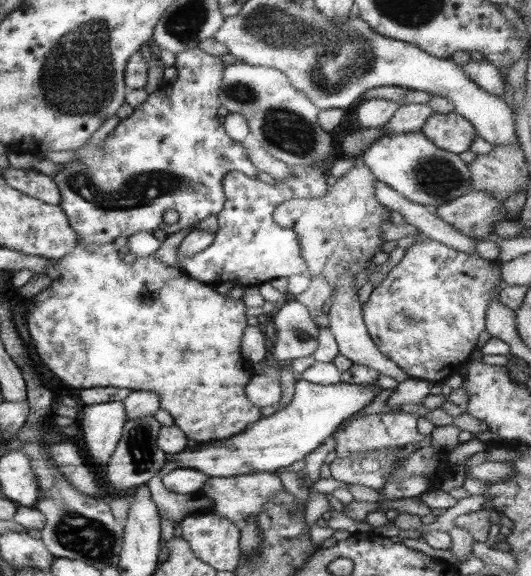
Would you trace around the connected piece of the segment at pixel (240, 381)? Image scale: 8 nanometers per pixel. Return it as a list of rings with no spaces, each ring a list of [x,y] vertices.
[[[78,240],[77,247],[72,253],[57,260],[56,269],[61,273],[58,280],[52,280],[45,290],[33,297],[34,308],[28,313],[26,327],[28,327],[34,343],[33,348],[36,350],[36,355],[62,383],[80,390],[94,387],[118,387],[118,389],[130,389],[130,391],[152,391],[160,396],[161,408],[170,413],[173,417],[173,424],[186,434],[188,440],[193,440],[198,444],[230,439],[232,435],[244,431],[249,425],[262,418],[260,407],[252,405],[246,395],[246,387],[248,387],[254,371],[251,368],[252,363],[248,363],[241,355],[243,332],[247,327],[246,307],[242,299],[219,294],[216,292],[215,285],[192,279],[183,270],[164,264],[157,259],[155,253],[142,255],[132,264],[126,264],[120,258],[114,241],[90,251],[86,247],[82,247]]]

